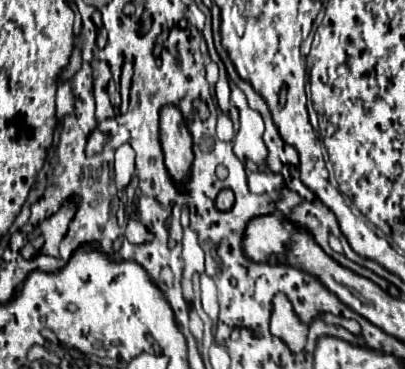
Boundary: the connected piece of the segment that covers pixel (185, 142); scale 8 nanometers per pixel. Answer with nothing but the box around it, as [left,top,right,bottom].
[159,104,193,182]

